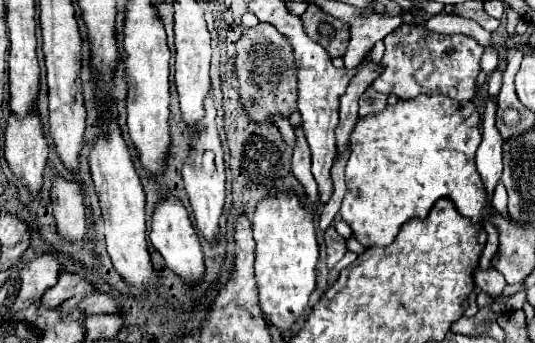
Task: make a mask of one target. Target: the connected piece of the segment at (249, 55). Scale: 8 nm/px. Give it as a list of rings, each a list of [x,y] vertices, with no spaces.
[[[258,23],[252,29],[244,29],[242,37],[236,43],[236,81],[238,81],[238,91],[240,91],[240,103],[246,109],[246,113],[250,115],[250,119],[256,125],[264,125],[270,123],[276,127],[274,123],[274,113],[280,113],[284,119],[290,119],[290,115],[294,111],[298,111],[296,103],[298,103],[298,79],[296,79],[296,65],[294,65],[294,49],[290,45],[290,41],[270,23]]]

